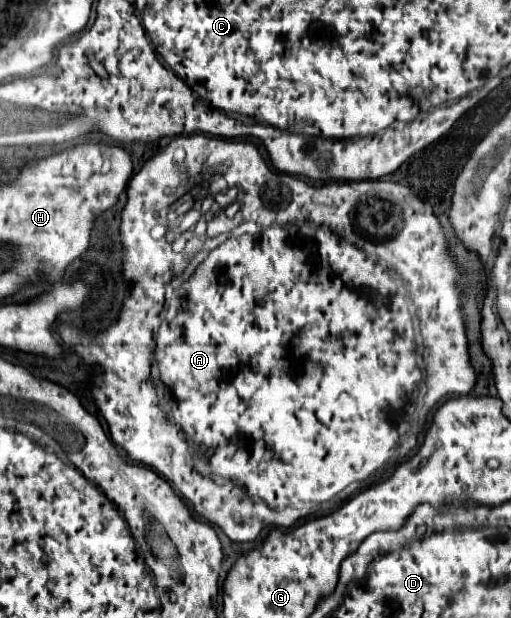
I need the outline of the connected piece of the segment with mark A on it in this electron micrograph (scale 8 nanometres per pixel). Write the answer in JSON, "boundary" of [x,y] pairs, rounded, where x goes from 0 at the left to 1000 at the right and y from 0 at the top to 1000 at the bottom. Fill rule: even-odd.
{"boundary":[[[376,217],[376,218],[372,218],[372,220],[346,220],[346,222],[342,222],[342,227],[339,227],[339,230],[335,230],[335,233],[331,233],[331,236],[327,236],[327,239],[323,239],[323,243],[319,243],[319,246],[311,246],[311,249],[307,249],[307,252],[299,252],[299,256],[295,256],[295,259],[292,259],[292,262],[284,262],[284,269],[280,269],[280,272],[276,272],[276,275],[272,275],[272,278],[268,278],[268,282],[264,282],[264,285],[260,285],[260,288],[256,288],[256,294],[252,294],[252,311],[249,311],[249,330],[245,330],[245,337],[241,337],[241,346],[237,346],[237,388],[241,388],[241,398],[245,398],[245,408],[249,408],[249,411],[245,411],[245,417],[241,417],[241,443],[245,443],[245,450],[249,450],[249,453],[252,453],[252,456],[260,456],[260,469],[256,469],[256,476],[252,476],[252,479],[249,479],[249,482],[245,482],[245,489],[241,489],[241,502],[237,502],[237,511],[233,511],[233,518],[229,518],[229,521],[225,521],[225,524],[221,524],[221,528],[217,528],[217,531],[209,531],[209,534],[205,534],[205,537],[198,537],[198,540],[190,540],[190,544],[178,544],[178,540],[166,540],[166,537],[159,537],[159,534],[151,534],[151,531],[139,531],[139,528],[127,528],[127,531],[119,531],[119,547],[123,547],[123,553],[127,553],[127,557],[131,557],[131,560],[139,560],[139,563],[143,563],[143,566],[147,566],[147,570],[151,570],[151,573],[155,573],[155,576],[159,576],[159,579],[162,579],[162,583],[166,583],[166,586],[170,586],[170,589],[186,589],[186,586],[190,586],[190,589],[194,589],[194,592],[198,592],[198,595],[202,595],[202,602],[198,602],[198,608],[194,608],[194,612],[190,612],[190,618],[186,618],[186,621],[182,621],[182,631],[178,631],[178,634],[182,634],[182,644],[186,644],[186,650],[190,650],[190,660],[194,660],[194,663],[198,663],[198,670],[202,670],[202,673],[205,673],[205,680],[209,680],[209,686],[213,686],[213,699],[217,699],[217,709],[221,709],[221,715],[225,715],[225,718],[229,718],[229,722],[237,722],[237,725],[241,725],[241,728],[245,728],[245,731],[249,731],[249,738],[252,738],[252,741],[256,741],[256,744],[264,744],[264,748],[276,748],[276,751],[284,751],[284,754],[292,754],[292,757],[299,757],[299,761],[303,761],[303,764],[307,764],[307,767],[315,767],[315,770],[319,770],[319,773],[327,773],[327,780],[335,780],[335,786],[339,786],[339,790],[342,790],[342,793],[346,793],[346,796],[350,796],[350,799],[354,799],[354,803],[358,803],[358,806],[362,806],[362,809],[366,809],[366,812],[370,812],[370,816],[374,816],[374,819],[378,819],[378,825],[382,825],[382,828],[386,828],[386,832],[389,832],[389,835],[397,835],[397,838],[401,838],[401,841],[405,841],[405,845],[409,845],[409,848],[421,848],[421,851],[429,851],[429,854],[432,854],[432,858],[436,858],[436,861],[440,861],[440,864],[444,864],[444,867],[448,867],[448,871],[452,871],[452,874],[460,874],[460,877],[487,877],[487,874],[499,874],[499,871],[507,871],[507,867],[511,867],[511,864],[515,864],[515,861],[519,861],[519,858],[526,858],[526,841],[519,841],[519,835],[503,835],[503,812],[499,812],[499,809],[495,809],[495,806],[507,806],[507,809],[511,809],[511,812],[515,812],[515,825],[523,825],[523,822],[530,822],[530,825],[538,825],[538,828],[550,828],[550,825],[558,825],[558,822],[562,822],[562,819],[573,819],[573,816],[581,816],[581,812],[613,812],[613,816],[628,816],[628,812],[636,812],[636,809],[648,809],[648,806],[652,806],[652,803],[656,803],[656,799],[663,799],[663,796],[667,796],[667,793],[675,793],[675,790],[679,790],[679,786],[683,786],[683,783],[691,783],[691,780],[710,780],[710,777],[718,777],[718,773],[722,773],[722,770],[726,770],[726,767],[734,767],[734,764],[738,764],[738,761],[742,761],[742,757],[746,757],[746,754],[750,754],[750,751],[753,751],[753,748],[765,748],[765,744],[769,744],[769,741],[773,741],[773,738],[777,738],[777,725],[781,725],[781,722],[785,722],[785,715],[789,715],[789,709],[791,709],[791,707],[795,707],[795,706],[796,706],[796,702],[800,702],[800,683],[785,683],[785,680],[781,680],[781,676],[777,676],[777,670],[785,670],[785,663],[789,663],[789,657],[793,657],[793,654],[796,654],[796,660],[800,660],[800,670],[804,670],[804,673],[808,673],[808,676],[804,676],[804,683],[808,683],[808,693],[812,693],[812,696],[820,696],[820,699],[824,699],[824,697],[826,697],[826,696],[828,696],[828,694],[830,694],[830,693],[826,693],[826,691],[828,691],[828,689],[830,689],[830,688],[832,688],[832,686],[834,686],[834,683],[836,683],[836,680],[834,680],[834,678],[836,678],[836,673],[838,673],[838,670],[836,670],[836,672],[834,672],[834,670],[832,670],[832,665],[830,665],[830,655],[832,655],[832,654],[851,654],[851,650],[855,650],[855,647],[859,647],[859,644],[863,644],[863,641],[875,641],[875,638],[918,638],[918,634],[922,634],[922,628],[926,628],[926,621],[930,621],[930,602],[926,602],[926,595],[922,595],[922,586],[918,586],[918,570],[914,570],[914,544],[910,544],[910,528],[906,528],[906,511],[902,511],[902,485],[898,485],[898,476],[902,476],[902,472],[898,472],[898,453],[902,453],[902,437],[898,437],[898,434],[894,434],[894,430],[890,430],[890,427],[886,427],[886,421],[883,421],[883,414],[879,414],[879,411],[875,411],[875,392],[871,392],[871,382],[867,382],[867,375],[863,375],[863,366],[859,366],[859,356],[855,356],[855,353],[851,353],[851,346],[847,346],[847,337],[843,337],[843,333],[840,333],[840,330],[836,330],[836,327],[828,327],[828,324],[824,324],[824,320],[816,320],[816,317],[812,317],[812,314],[804,314],[804,311],[800,311],[800,307],[796,307],[796,304],[793,304],[793,301],[785,301],[785,298],[777,298],[777,294],[746,294],[746,291],[730,291],[730,294],[648,294],[648,298],[636,298],[636,301],[624,301],[624,304],[616,304],[616,301],[609,301],[609,298],[601,298],[601,294],[593,294],[593,291],[585,291],[585,288],[577,288],[577,285],[569,285],[569,282],[554,282],[554,278],[542,278],[542,275],[530,275],[530,272],[526,272],[526,269],[523,269],[523,262],[519,262],[519,259],[515,259],[515,252],[511,252],[511,249],[507,249],[507,243],[503,243],[503,239],[499,239],[499,236],[495,236],[495,233],[487,233],[487,230],[456,230],[456,227],[436,227],[436,223],[425,223],[425,222],[409,222],[409,220],[401,220],[401,217]],[[417,282],[432,282],[432,285],[440,285],[440,291],[444,291],[444,294],[448,294],[448,301],[456,301],[456,304],[464,304],[464,327],[468,327],[468,330],[472,330],[472,346],[476,346],[476,353],[479,353],[479,356],[499,356],[499,359],[507,359],[507,362],[511,362],[511,366],[519,366],[519,362],[534,362],[534,356],[542,356],[542,362],[562,362],[562,359],[566,359],[566,356],[613,356],[613,362],[609,362],[609,359],[577,359],[577,362],[562,362],[562,366],[558,366],[558,375],[554,375],[554,369],[550,369],[550,366],[542,366],[542,362],[538,362],[538,366],[526,366],[526,369],[519,369],[519,372],[511,372],[511,375],[507,375],[507,379],[499,379],[499,382],[491,382],[491,379],[479,379],[479,382],[472,382],[472,385],[456,385],[456,382],[452,382],[452,385],[448,385],[448,388],[444,388],[444,392],[436,392],[436,395],[432,395],[432,398],[429,398],[429,401],[421,401],[421,405],[417,405],[417,408],[413,408],[413,411],[409,411],[409,414],[405,414],[405,421],[397,421],[397,424],[393,424],[393,427],[389,427],[389,430],[386,430],[386,434],[382,434],[382,440],[378,440],[378,443],[374,443],[374,450],[370,450],[370,453],[366,453],[366,456],[358,456],[358,466],[354,466],[354,469],[350,469],[350,472],[342,472],[342,479],[339,479],[339,485],[335,485],[335,489],[331,489],[331,492],[327,492],[327,495],[323,495],[323,511],[319,511],[319,521],[315,521],[315,528],[311,528],[311,534],[307,534],[307,563],[303,563],[303,550],[299,550],[299,534],[303,534],[303,528],[307,528],[307,524],[311,524],[311,508],[315,508],[315,502],[319,502],[319,492],[323,492],[323,469],[315,469],[315,466],[323,466],[323,463],[327,463],[327,460],[331,460],[331,456],[335,456],[335,453],[339,453],[339,450],[342,450],[342,447],[346,447],[346,443],[348,443],[348,445],[350,445],[350,443],[354,443],[354,442],[356,442],[356,440],[358,440],[358,439],[360,439],[360,437],[362,437],[362,434],[364,434],[364,432],[366,432],[366,429],[368,429],[368,427],[362,427],[362,408],[356,408],[356,409],[354,409],[354,411],[346,411],[346,409],[344,409],[344,408],[339,408],[339,405],[335,405],[335,395],[331,395],[331,392],[327,392],[327,388],[323,388],[323,385],[315,385],[315,388],[299,388],[299,385],[295,385],[295,369],[299,369],[299,366],[303,366],[303,362],[307,362],[307,359],[311,359],[311,340],[315,340],[315,327],[342,327],[342,324],[346,324],[346,320],[350,320],[350,311],[362,311],[362,301],[382,301],[382,298],[386,298],[386,294],[382,294],[382,288],[401,288],[401,285],[417,285]],[[746,340],[753,340],[753,366],[746,366]],[[714,408],[726,408],[726,411],[734,411],[734,414],[742,414],[742,417],[746,417],[746,421],[753,421],[753,424],[757,424],[757,430],[761,430],[761,434],[765,434],[765,437],[769,437],[769,440],[765,440],[765,437],[753,437],[753,434],[750,434],[750,430],[746,430],[746,434],[738,434],[738,424],[734,424],[734,421],[730,421],[730,417],[722,417],[722,414],[718,414],[718,411],[714,411]],[[773,440],[777,440],[777,443],[781,443],[781,447],[785,447],[785,453],[789,453],[789,456],[793,456],[793,460],[796,460],[796,472],[800,472],[800,482],[796,482],[796,476],[793,476],[793,469],[789,469],[789,463],[785,463],[785,453],[781,453],[781,450],[777,450],[777,443],[773,443]],[[828,557],[832,557],[832,560],[836,560],[836,563],[840,563],[840,570],[843,570],[843,576],[828,576],[828,573],[830,573],[830,570],[836,570],[836,568],[832,568],[832,563],[830,563],[830,558],[828,558]],[[301,568],[303,568],[303,583],[307,583],[307,589],[311,589],[311,595],[315,595],[315,618],[319,618],[319,621],[323,621],[323,625],[327,625],[327,631],[331,631],[331,638],[335,638],[335,647],[339,647],[339,650],[342,650],[342,654],[335,654],[335,667],[331,667],[331,670],[335,670],[335,673],[331,673],[331,676],[335,676],[335,680],[339,680],[339,683],[342,683],[342,686],[339,686],[339,683],[335,683],[335,680],[331,680],[331,676],[327,676],[327,670],[323,670],[323,667],[319,667],[319,663],[315,663],[315,660],[311,660],[311,641],[307,641],[307,634],[303,634],[303,625],[299,625],[299,618],[295,618],[295,594],[297,594],[297,589],[299,589],[299,586],[301,586]],[[820,634],[824,634],[824,650],[812,650],[812,654],[808,654],[808,650],[804,650],[804,647],[812,647],[812,644],[816,644],[816,641],[820,641]],[[362,712],[366,712],[366,718],[370,718],[370,722],[374,722],[374,728],[386,728],[386,735],[389,735],[389,741],[393,741],[393,744],[401,744],[401,748],[405,748],[405,757],[397,757],[397,767],[401,767],[401,770],[413,770],[413,773],[417,773],[417,777],[413,777],[413,773],[409,773],[409,777],[397,777],[397,773],[393,773],[393,764],[386,764],[386,761],[382,761],[382,748],[378,748],[378,738],[374,738],[374,731],[370,731],[370,722],[366,722],[366,725],[362,725]],[[464,770],[468,770],[468,773],[472,773],[472,770],[476,770],[476,773],[479,773],[479,783],[476,783],[476,786],[483,786],[483,799],[487,799],[487,803],[479,803],[479,790],[476,790],[476,786],[472,786],[472,783],[468,783],[468,773],[464,773]]]}

